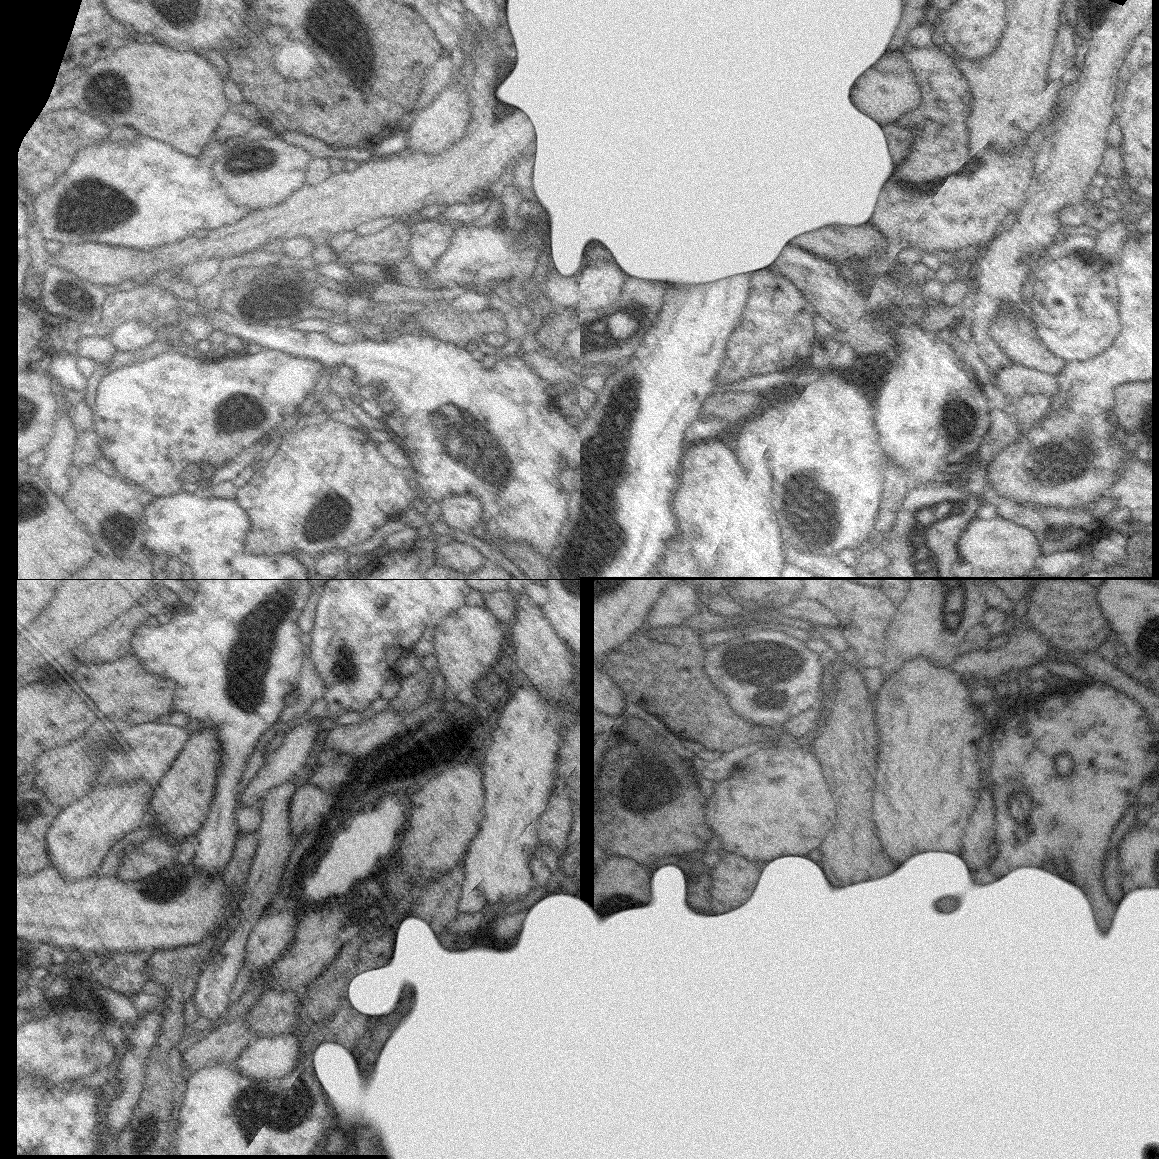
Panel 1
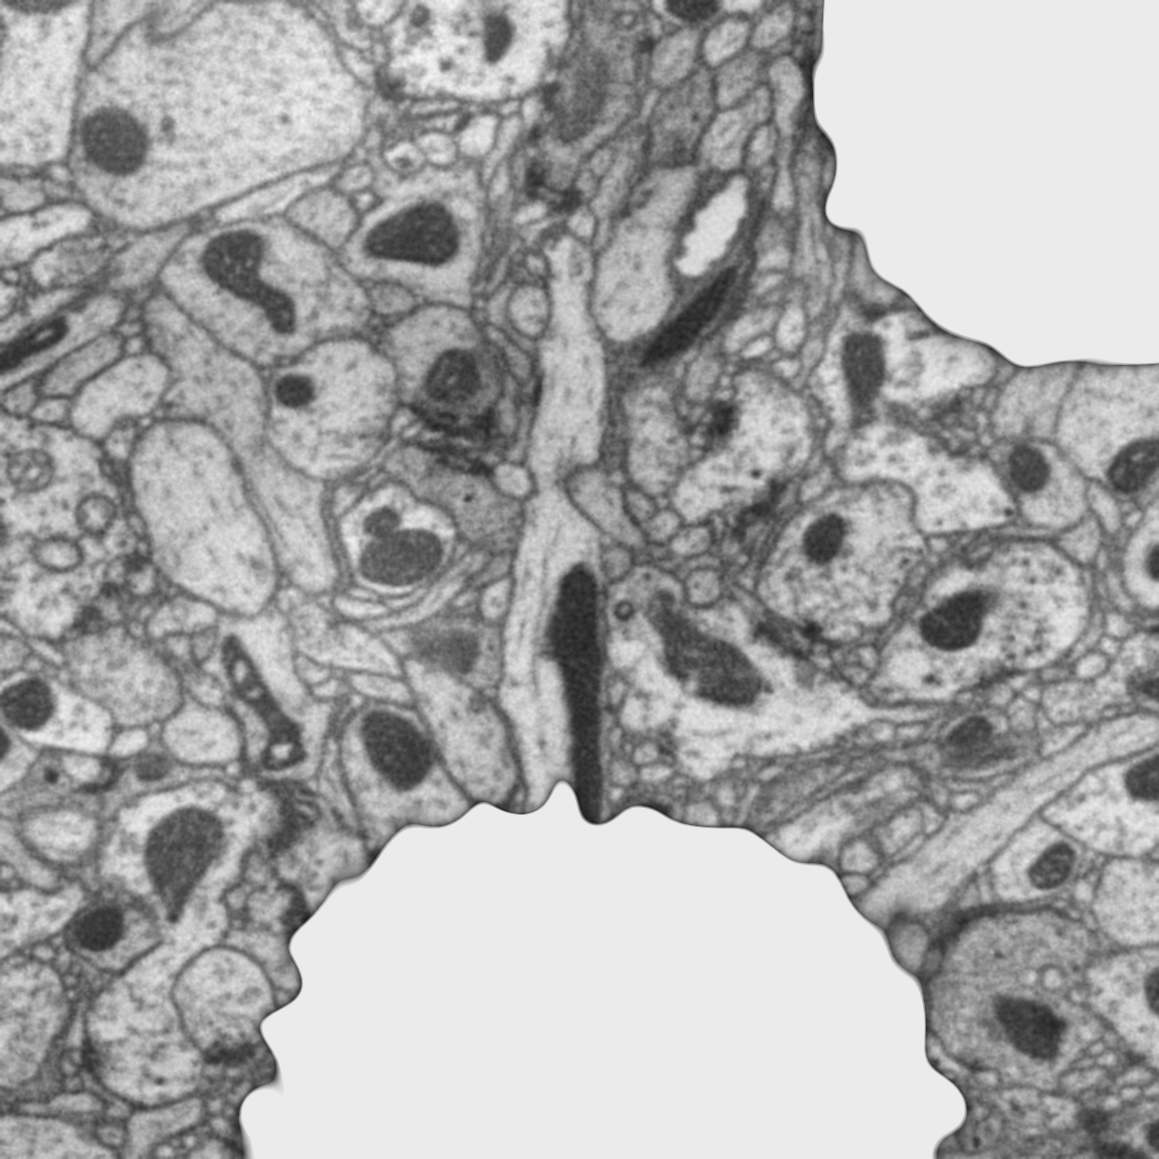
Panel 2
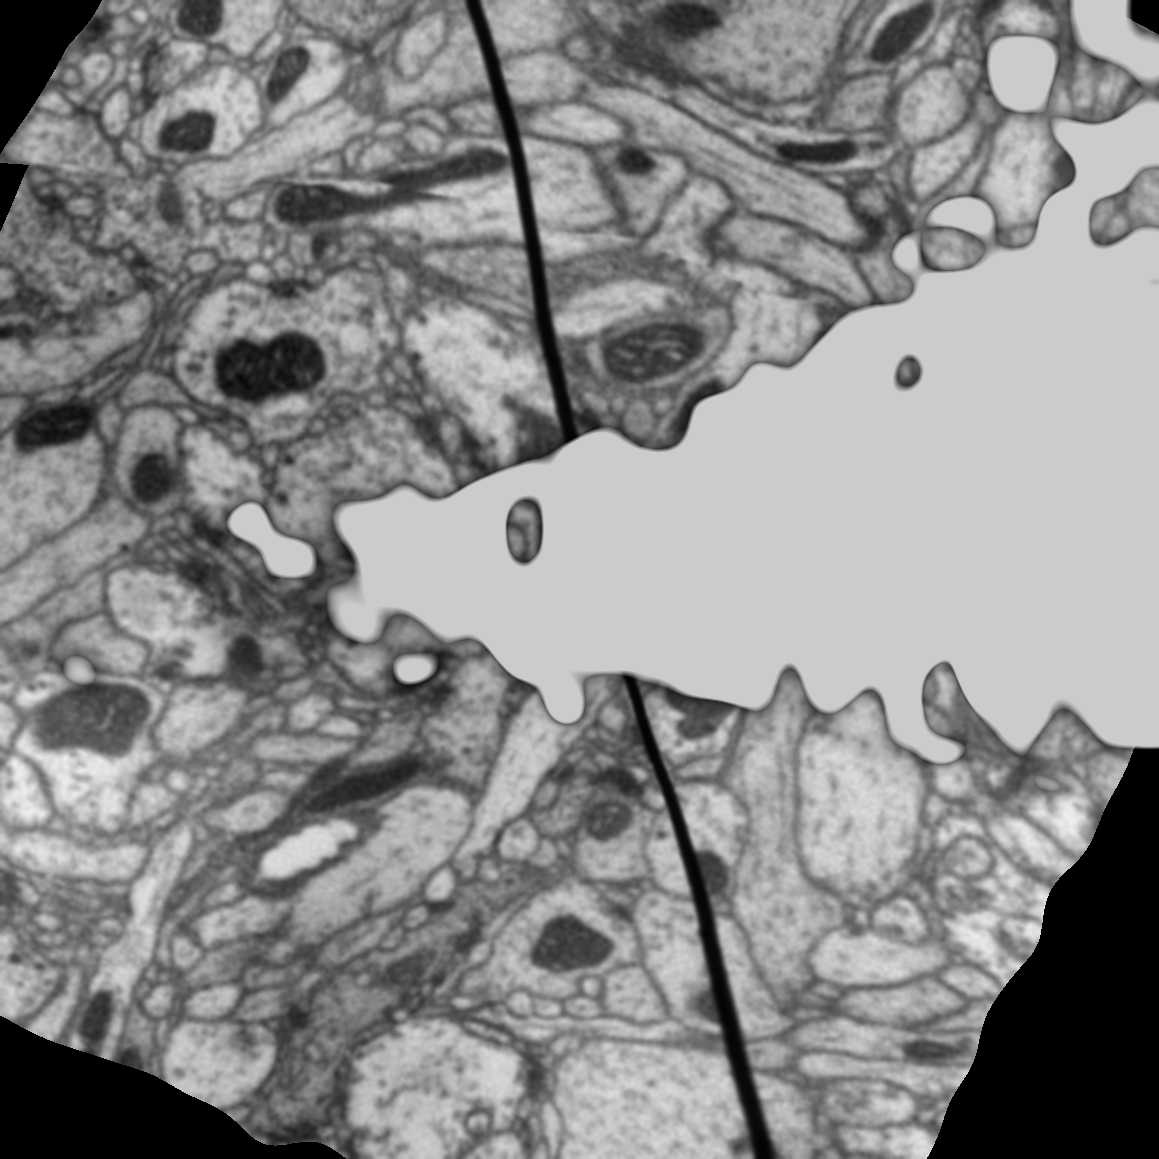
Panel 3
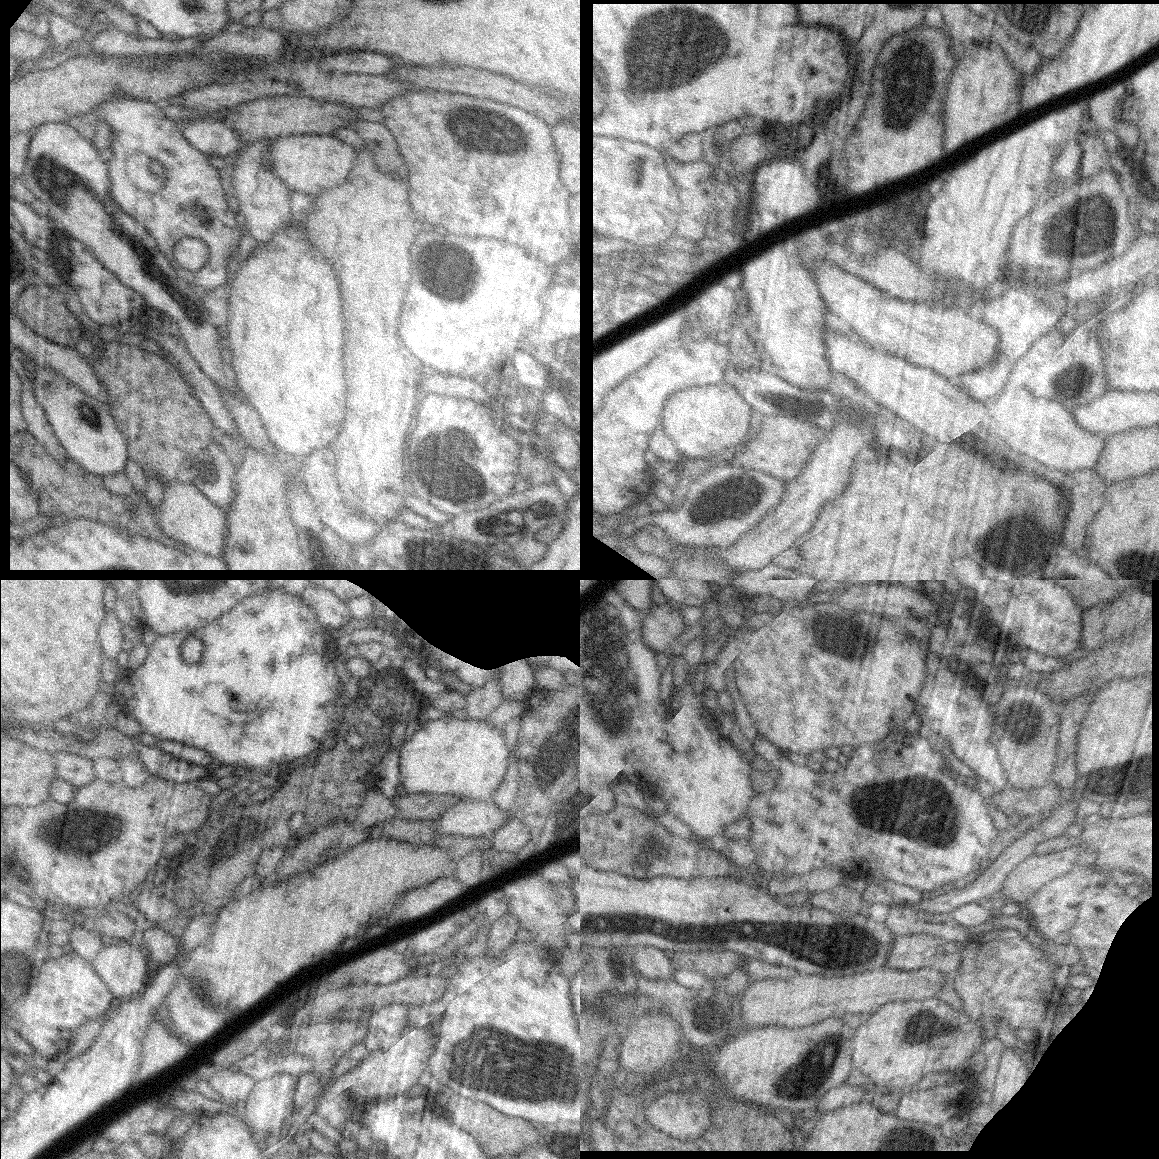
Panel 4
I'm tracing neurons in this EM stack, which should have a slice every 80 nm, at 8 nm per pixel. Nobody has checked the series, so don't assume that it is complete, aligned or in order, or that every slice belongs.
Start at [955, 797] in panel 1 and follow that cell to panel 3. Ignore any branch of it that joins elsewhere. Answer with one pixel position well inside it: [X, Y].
[860, 788]

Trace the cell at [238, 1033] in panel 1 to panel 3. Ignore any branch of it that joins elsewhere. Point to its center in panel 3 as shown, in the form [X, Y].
[155, 1004]

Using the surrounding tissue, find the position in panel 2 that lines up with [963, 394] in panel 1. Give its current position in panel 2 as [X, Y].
[298, 884]

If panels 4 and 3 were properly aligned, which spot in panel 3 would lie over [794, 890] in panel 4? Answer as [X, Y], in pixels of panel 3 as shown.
[344, 256]

